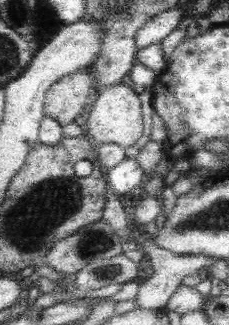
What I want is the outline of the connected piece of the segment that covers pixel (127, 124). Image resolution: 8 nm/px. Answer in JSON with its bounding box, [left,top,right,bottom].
[88,81,144,147]

